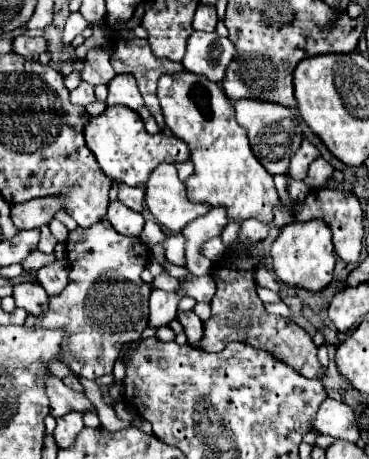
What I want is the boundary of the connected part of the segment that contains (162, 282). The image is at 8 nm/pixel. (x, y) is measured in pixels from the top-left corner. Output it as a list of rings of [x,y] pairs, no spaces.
[[[160,274],[160,276],[154,278],[152,286],[154,288],[160,288],[160,290],[178,290],[180,288],[180,282],[176,278],[168,276],[168,274]]]

